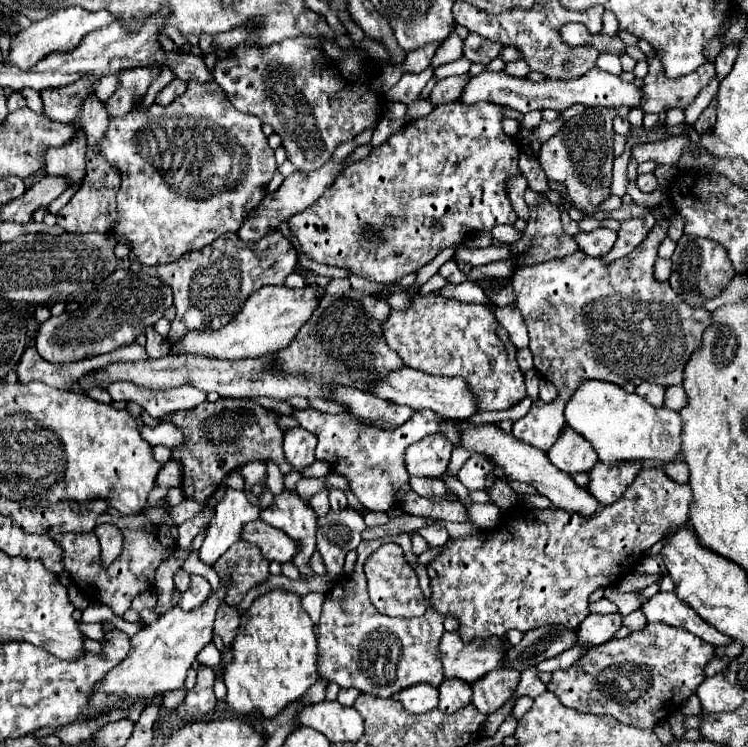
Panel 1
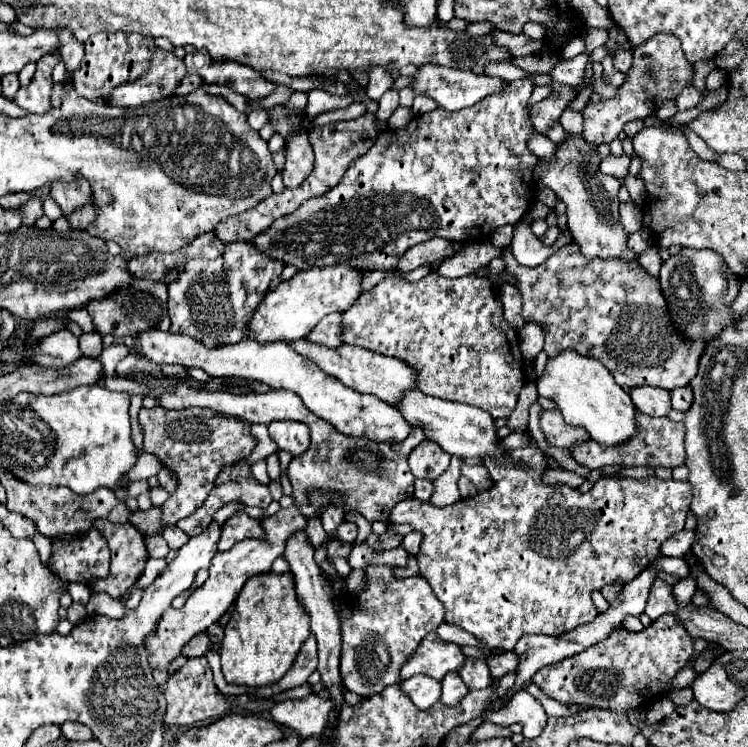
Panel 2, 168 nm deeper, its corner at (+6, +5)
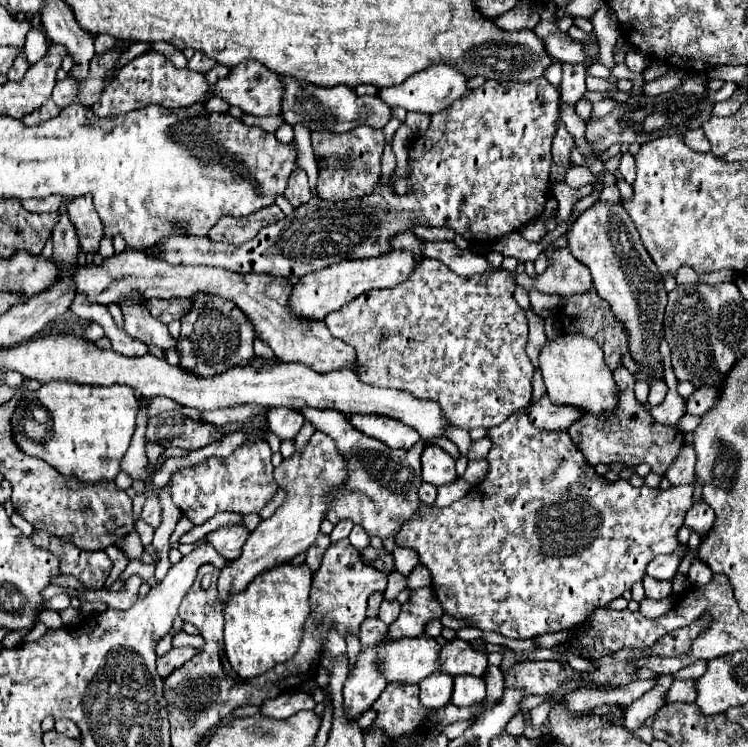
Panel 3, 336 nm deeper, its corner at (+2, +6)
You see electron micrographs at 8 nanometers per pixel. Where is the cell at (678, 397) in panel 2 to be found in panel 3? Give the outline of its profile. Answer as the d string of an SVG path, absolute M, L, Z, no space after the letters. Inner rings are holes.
M701 387L687 399L687 413L701 417L703 413L707 413L707 409L713 409L717 399L719 399L719 389Z

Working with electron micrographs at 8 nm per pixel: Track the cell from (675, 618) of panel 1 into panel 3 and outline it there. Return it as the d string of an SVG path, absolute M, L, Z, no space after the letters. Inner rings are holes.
M645 575L643 587L645 587L645 595L649 599L665 599L671 595L671 583L669 581L657 581L657 579Z

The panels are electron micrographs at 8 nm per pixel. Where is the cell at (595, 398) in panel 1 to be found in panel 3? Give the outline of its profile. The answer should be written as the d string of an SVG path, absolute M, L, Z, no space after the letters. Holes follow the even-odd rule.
M559 335L555 341L545 341L545 345L541 347L541 353L539 353L539 369L543 373L547 395L555 405L571 405L571 407L579 407L579 409L591 411L591 413L613 411L617 407L617 387L613 381L613 373L603 361L601 347L595 341L591 341L589 337Z

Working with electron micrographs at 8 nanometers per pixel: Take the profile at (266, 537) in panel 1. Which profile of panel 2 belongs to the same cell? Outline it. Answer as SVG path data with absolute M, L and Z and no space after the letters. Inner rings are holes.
M239 512L223 524L219 550L229 550L233 544L247 538L263 538L263 526L259 520L247 516L245 512Z

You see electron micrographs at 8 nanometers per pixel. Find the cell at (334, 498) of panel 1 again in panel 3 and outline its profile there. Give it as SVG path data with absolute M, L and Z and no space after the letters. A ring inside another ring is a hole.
M345 519L345 521L339 521L339 523L335 525L333 533L331 533L331 541L335 543L335 541L341 541L341 539L349 537L351 529L353 529L353 523L351 523L351 521L347 521L347 519Z

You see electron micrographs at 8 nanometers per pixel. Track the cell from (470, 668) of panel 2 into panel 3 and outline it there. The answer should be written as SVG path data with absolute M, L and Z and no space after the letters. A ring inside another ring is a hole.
M453 639L441 647L439 655L439 671L455 677L455 675L477 675L481 677L487 669L487 657L477 651L471 643L461 639Z

